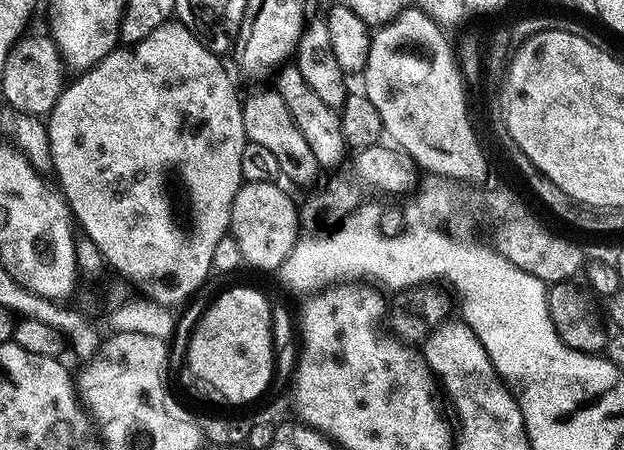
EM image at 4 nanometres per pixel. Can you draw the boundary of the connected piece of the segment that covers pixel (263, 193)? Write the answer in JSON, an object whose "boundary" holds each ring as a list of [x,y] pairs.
{"boundary":[[[276,182],[241,183],[232,207],[230,235],[238,242],[240,259],[252,268],[276,270],[289,256],[301,231],[297,201],[291,200]]]}

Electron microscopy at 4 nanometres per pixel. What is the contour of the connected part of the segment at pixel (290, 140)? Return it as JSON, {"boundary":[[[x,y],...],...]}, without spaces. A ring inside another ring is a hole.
{"boundary":[[[269,90],[256,92],[253,96],[245,95],[242,100],[242,122],[245,137],[253,144],[266,146],[266,150],[271,150],[274,158],[278,158],[280,175],[285,181],[294,178],[294,186],[310,186],[310,178],[318,178],[321,175],[322,167],[318,159],[295,125],[290,110],[286,108],[278,92]]]}

